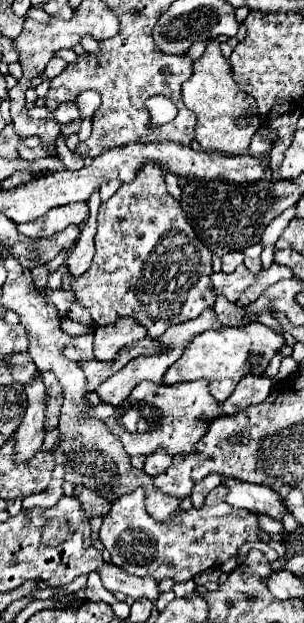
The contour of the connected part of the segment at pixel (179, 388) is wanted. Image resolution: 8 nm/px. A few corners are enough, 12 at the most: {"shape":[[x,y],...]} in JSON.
{"shape":[[204,379],[142,381],[106,425],[130,455],[190,453],[222,413]]}

